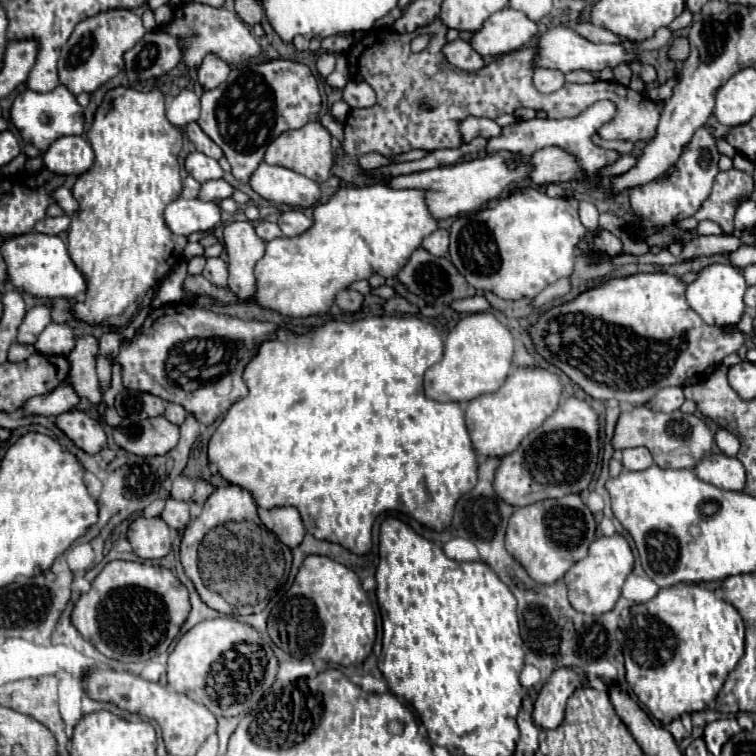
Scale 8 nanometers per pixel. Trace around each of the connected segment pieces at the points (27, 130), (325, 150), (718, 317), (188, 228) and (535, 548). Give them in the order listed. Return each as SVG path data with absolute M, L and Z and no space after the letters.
M58 85L48 93L36 93L32 89L26 89L14 99L10 107L10 121L26 143L32 143L40 151L46 151L50 143L54 143L62 135L82 135L84 107L78 105L76 97L64 85Z
M318 121L316 123L306 123L304 127L296 129L296 131L284 131L282 135L278 135L266 149L264 161L268 165L280 165L286 169L292 169L300 175L306 175L318 183L326 181L330 177L330 169L332 169L332 143L330 143L330 133L326 127L322 127Z
M712 263L704 269L698 271L698 277L686 287L686 301L690 309L694 309L708 325L736 325L746 309L742 297L746 293L748 285L746 279L742 277L742 271L738 271L732 265L722 265L722 263Z
M180 197L166 207L164 223L172 233L184 237L196 231L212 231L220 223L220 207L216 203Z
M570 493L562 499L544 499L512 513L506 527L506 551L528 571L538 583L554 583L566 571L586 557L588 545L594 541L596 521L580 495Z

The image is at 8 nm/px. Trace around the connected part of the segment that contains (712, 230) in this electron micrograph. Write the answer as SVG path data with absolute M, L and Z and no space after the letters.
M702 221L702 223L696 227L696 233L698 233L698 235L724 235L722 227L716 225L714 221Z

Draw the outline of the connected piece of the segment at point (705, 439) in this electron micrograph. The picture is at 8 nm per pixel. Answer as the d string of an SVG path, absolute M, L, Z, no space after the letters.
M642 405L620 413L612 437L612 447L614 449L628 449L628 447L638 447L644 445L650 449L654 463L660 467L670 467L670 469L694 469L704 453L712 449L714 435L708 429L708 425L698 419L696 415L686 415L682 411L674 413L658 413L652 409L646 409Z

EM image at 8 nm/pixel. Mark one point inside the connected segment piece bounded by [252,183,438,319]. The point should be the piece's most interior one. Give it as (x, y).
(373, 229)

